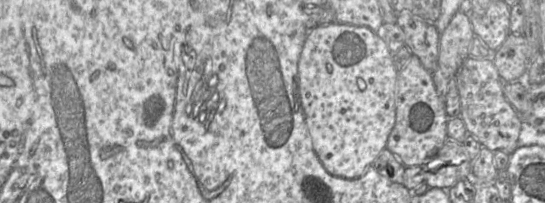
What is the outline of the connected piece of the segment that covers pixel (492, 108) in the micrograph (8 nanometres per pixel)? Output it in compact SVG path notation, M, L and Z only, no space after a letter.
M469 55L460 66L456 78L461 101L461 118L467 128L467 134L473 135L483 147L491 151L500 149L512 154L518 148L522 121L504 96L504 82L493 61Z

